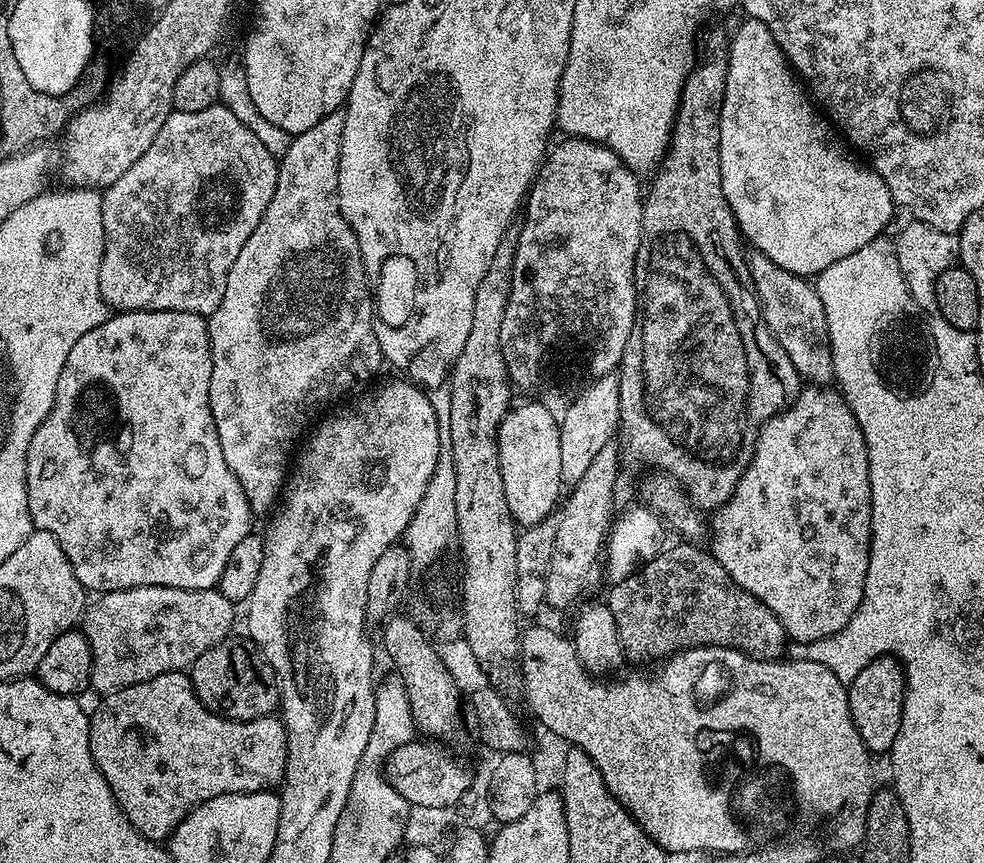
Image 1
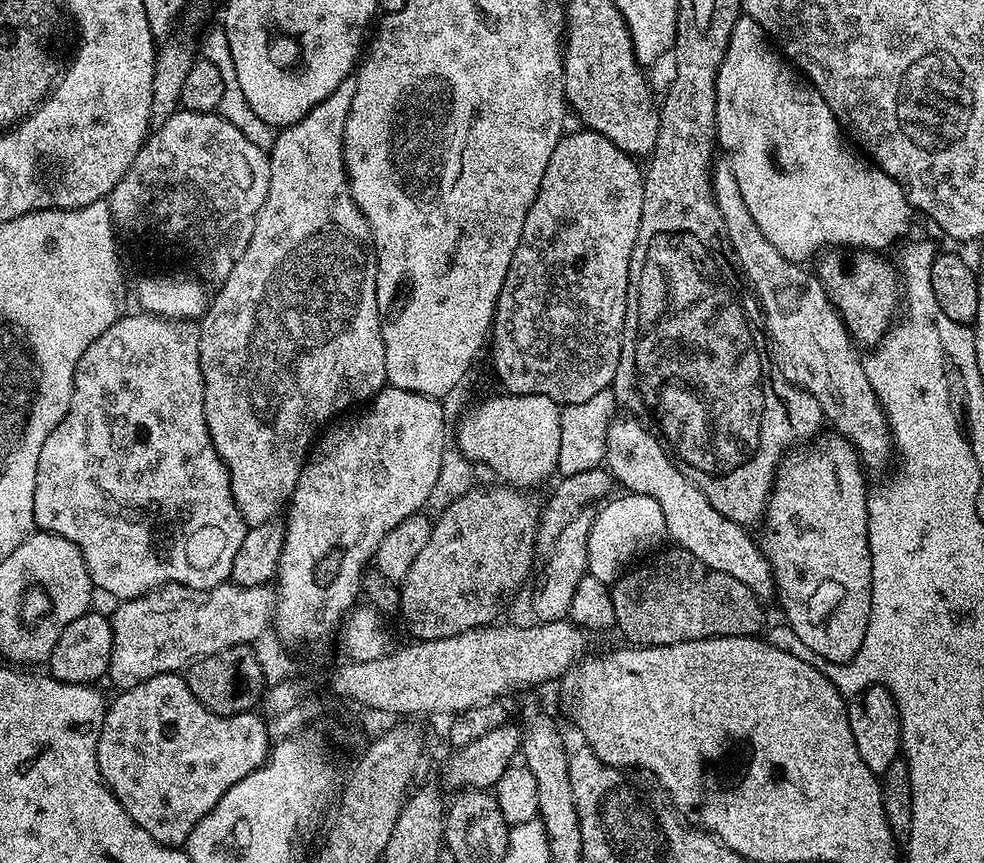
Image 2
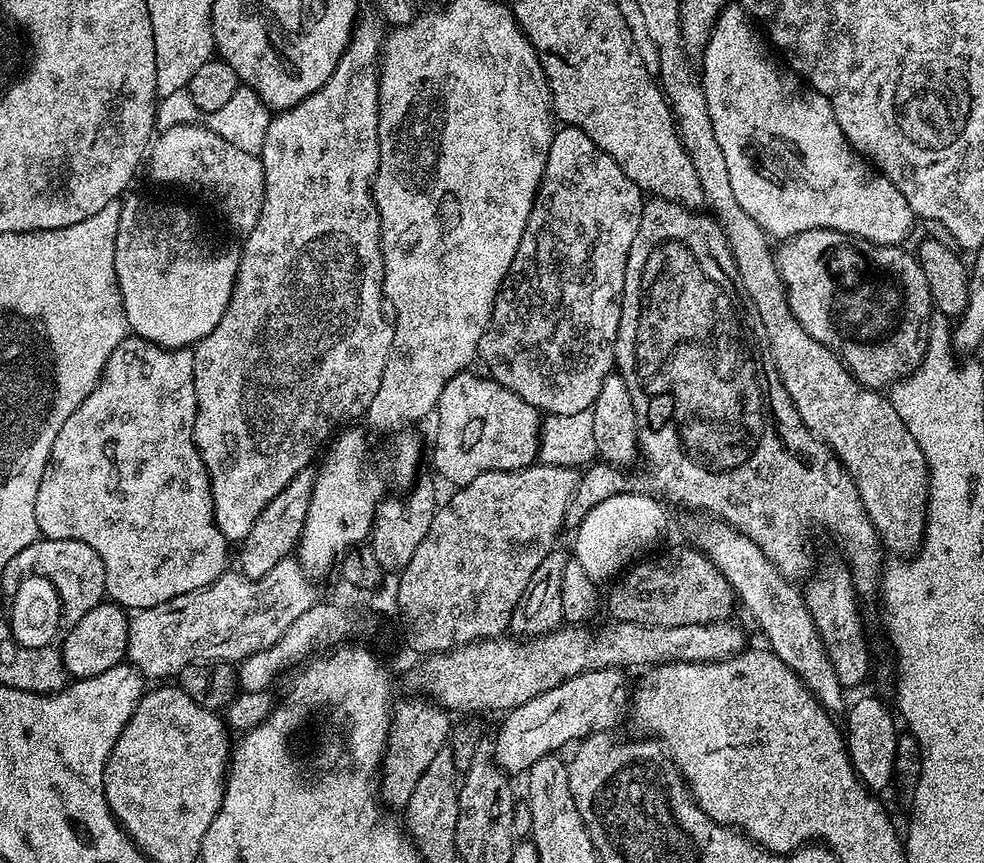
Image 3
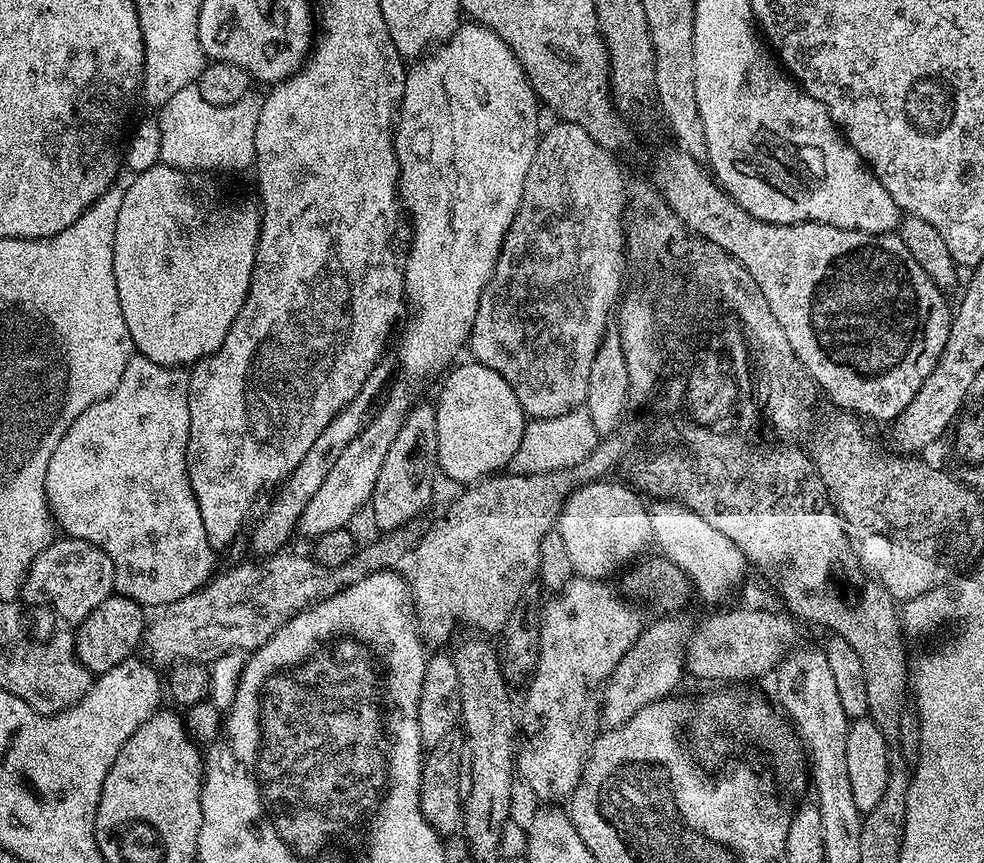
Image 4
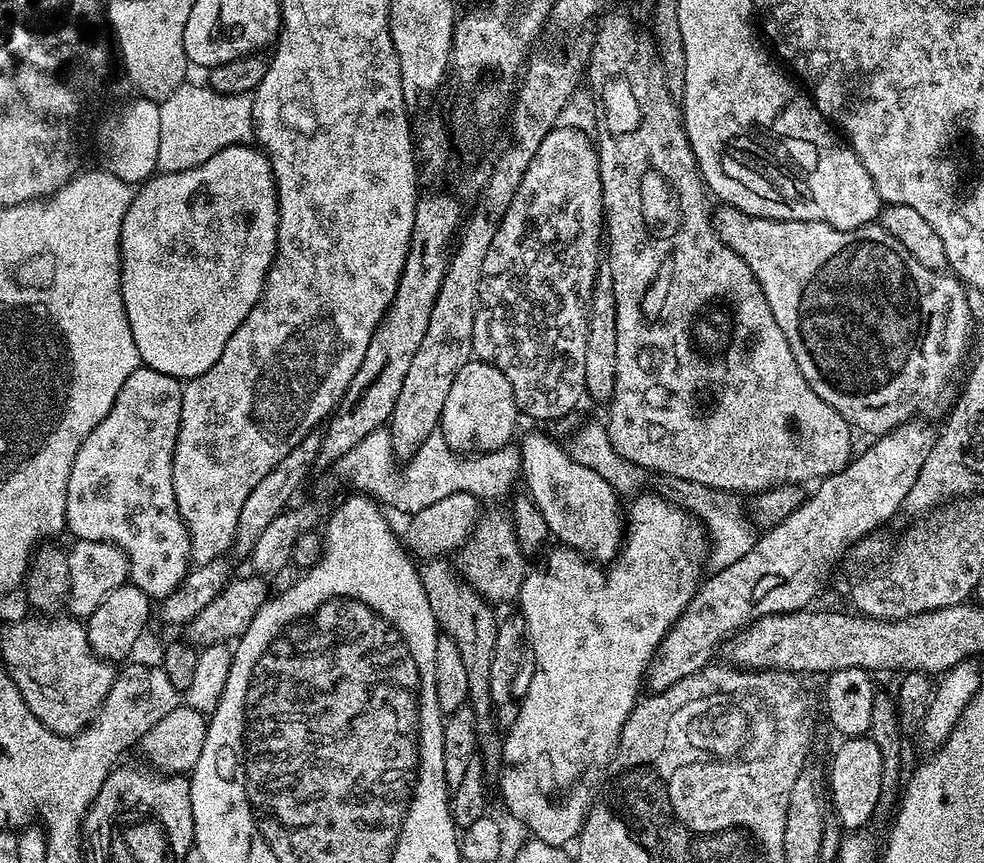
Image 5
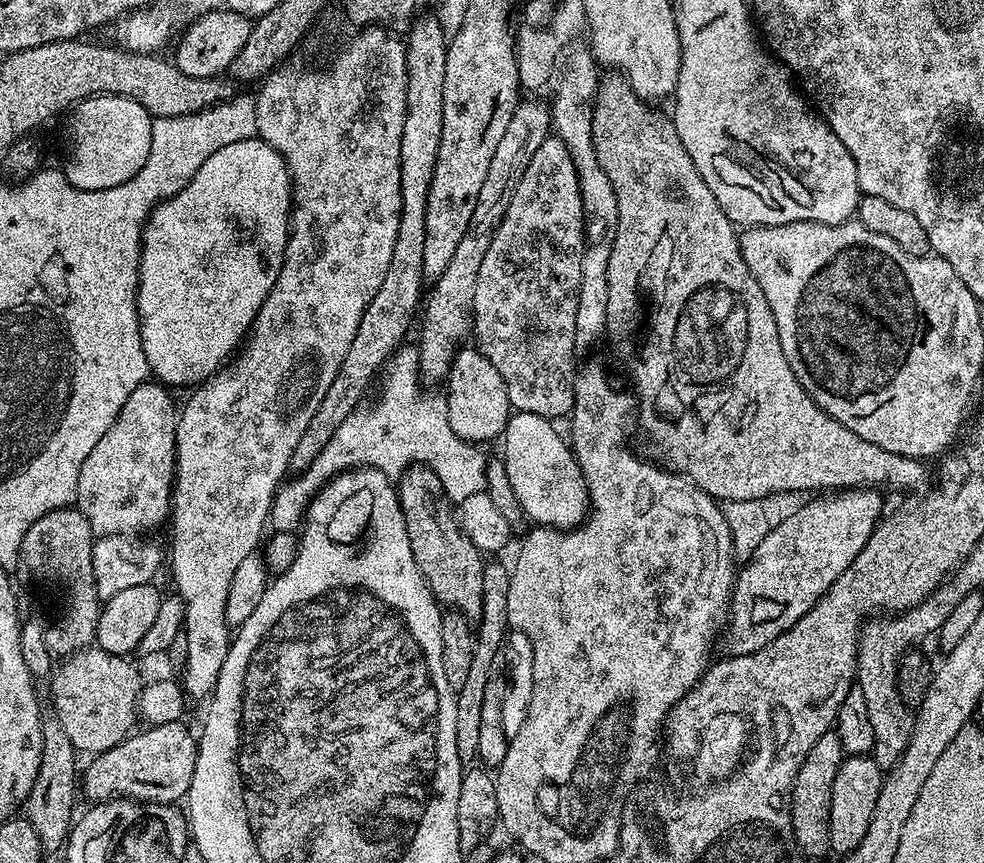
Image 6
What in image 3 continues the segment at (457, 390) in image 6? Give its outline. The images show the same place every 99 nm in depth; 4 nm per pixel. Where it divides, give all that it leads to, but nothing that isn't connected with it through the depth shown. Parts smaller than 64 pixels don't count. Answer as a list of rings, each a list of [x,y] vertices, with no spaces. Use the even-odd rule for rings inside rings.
[[[465,370],[450,378],[434,409],[436,445],[432,464],[448,476],[452,464],[476,464],[477,473],[484,471],[518,471],[537,463],[540,450],[541,413],[530,402],[518,398],[506,386],[487,375],[475,376]]]

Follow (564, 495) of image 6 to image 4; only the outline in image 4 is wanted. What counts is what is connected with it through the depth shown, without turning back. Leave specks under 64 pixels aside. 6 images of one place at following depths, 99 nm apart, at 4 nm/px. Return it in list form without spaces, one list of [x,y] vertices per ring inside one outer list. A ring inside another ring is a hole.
[[[608,483],[582,485],[569,494],[560,512],[558,531],[566,545],[566,554],[570,554],[570,566],[577,577],[586,580],[612,578],[608,576],[631,565],[637,559],[635,556],[652,540],[649,505],[644,505],[631,487]]]

